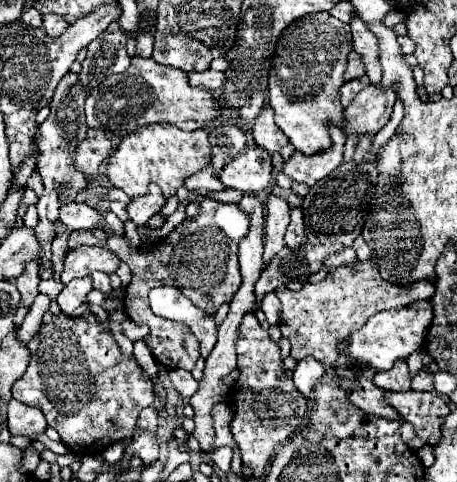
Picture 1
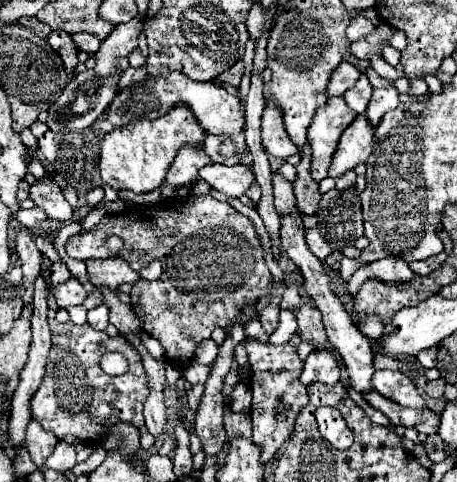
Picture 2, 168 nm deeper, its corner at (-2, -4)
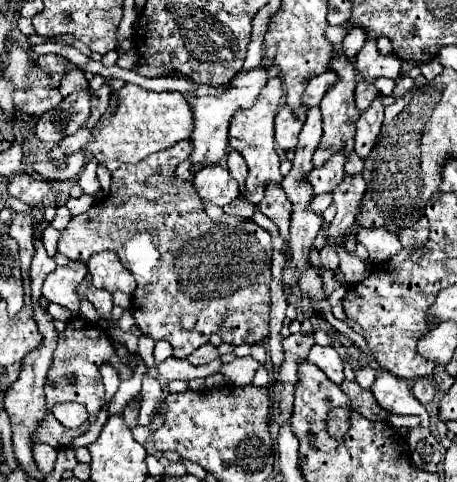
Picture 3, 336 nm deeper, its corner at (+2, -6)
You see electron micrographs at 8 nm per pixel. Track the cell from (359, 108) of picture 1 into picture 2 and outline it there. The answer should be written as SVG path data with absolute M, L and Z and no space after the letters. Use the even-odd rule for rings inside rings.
M360 114L356 122L344 130L340 144L332 156L332 164L328 166L328 176L338 178L348 170L354 170L358 164L366 162L372 154L372 146L374 128L368 124L368 120L364 120L364 114Z

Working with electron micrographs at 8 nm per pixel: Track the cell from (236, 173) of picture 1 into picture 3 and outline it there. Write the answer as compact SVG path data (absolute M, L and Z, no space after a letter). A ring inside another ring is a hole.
M204 166L194 174L194 188L202 200L226 206L240 196L238 182L222 166Z

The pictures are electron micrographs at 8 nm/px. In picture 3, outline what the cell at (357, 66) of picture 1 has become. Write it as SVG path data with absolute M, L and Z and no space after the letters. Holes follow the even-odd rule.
M326 70L324 74L312 78L310 84L308 84L308 88L304 90L304 104L308 108L318 106L320 100L322 100L322 96L324 96L324 92L328 88L332 88L332 84L336 84L336 82L338 82L338 74L334 70Z

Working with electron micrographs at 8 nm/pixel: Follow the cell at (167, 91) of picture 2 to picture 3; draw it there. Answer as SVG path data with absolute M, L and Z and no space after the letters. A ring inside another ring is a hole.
M272 78L264 90L260 92L260 98L256 100L256 106L248 108L248 110L240 110L240 114L236 114L236 118L232 118L230 122L230 134L228 134L228 144L232 150L240 152L248 164L248 178L246 178L246 200L252 204L258 204L264 194L266 194L266 186L278 184L282 182L282 174L278 170L280 166L280 158L276 154L276 146L274 146L274 116L278 112L278 104L282 98L282 82L280 78Z

